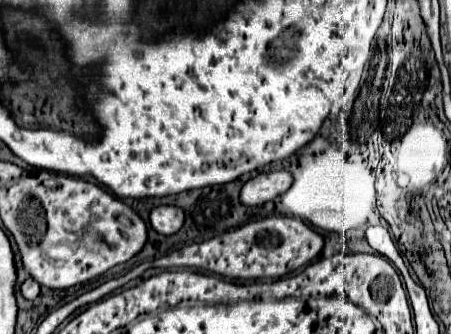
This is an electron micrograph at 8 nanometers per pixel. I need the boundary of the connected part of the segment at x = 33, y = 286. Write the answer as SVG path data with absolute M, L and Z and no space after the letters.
M29 278L29 280L25 280L25 282L23 282L21 292L23 292L23 296L25 296L27 300L35 300L35 298L39 296L39 292L41 292L41 286L39 286L39 282L37 282L37 280Z

